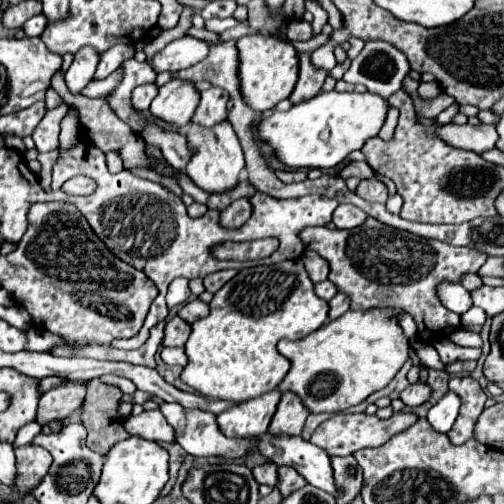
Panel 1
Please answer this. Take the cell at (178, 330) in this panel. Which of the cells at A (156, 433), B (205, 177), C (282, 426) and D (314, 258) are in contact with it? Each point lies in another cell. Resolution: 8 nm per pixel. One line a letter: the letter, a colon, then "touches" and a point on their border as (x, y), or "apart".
A: apart
B: apart
C: apart
D: apart

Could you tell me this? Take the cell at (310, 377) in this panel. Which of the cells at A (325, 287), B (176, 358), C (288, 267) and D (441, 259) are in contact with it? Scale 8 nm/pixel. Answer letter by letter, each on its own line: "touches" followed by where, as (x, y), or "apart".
A: apart
B: apart
C: touches (286, 356)
D: touches (378, 307)

